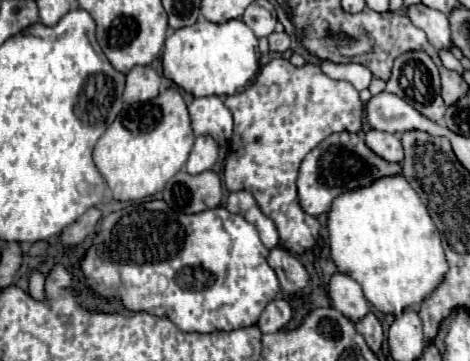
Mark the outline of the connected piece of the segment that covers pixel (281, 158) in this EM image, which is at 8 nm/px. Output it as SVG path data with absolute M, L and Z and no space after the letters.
M278 57L258 69L248 89L228 95L224 105L234 117L234 137L230 139L224 167L228 191L244 189L256 197L262 213L276 225L280 247L298 255L312 249L320 225L296 201L296 173L306 153L324 141L328 133L360 131L364 105L358 91L348 81L330 79L318 65L294 67Z

